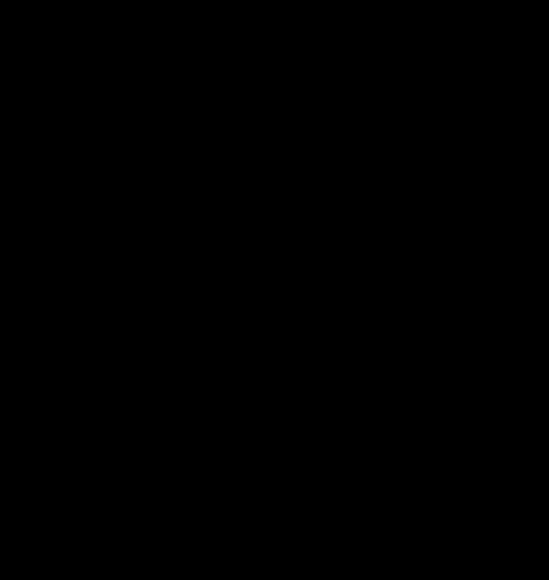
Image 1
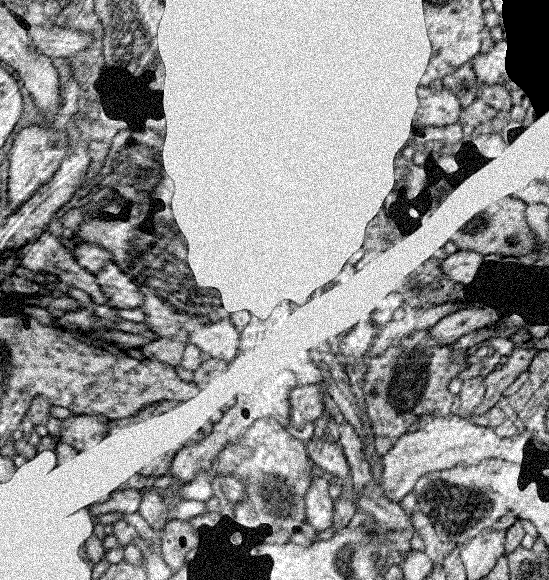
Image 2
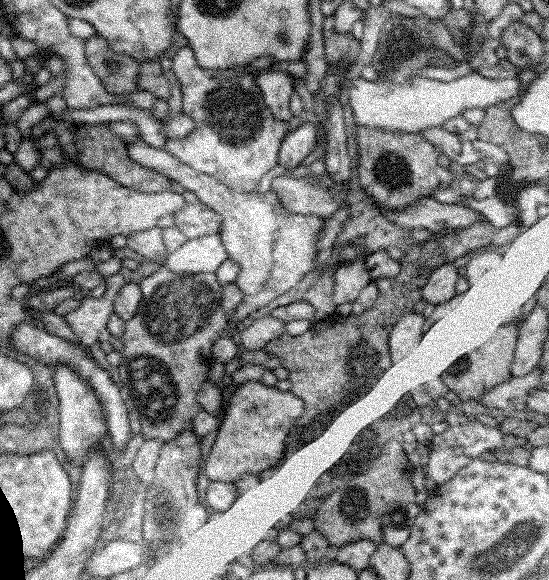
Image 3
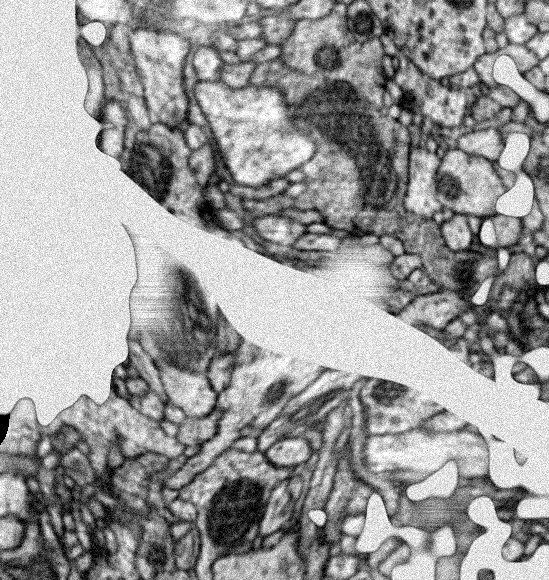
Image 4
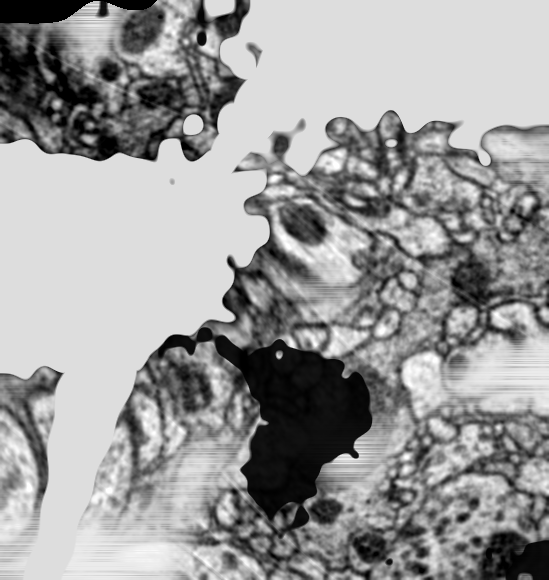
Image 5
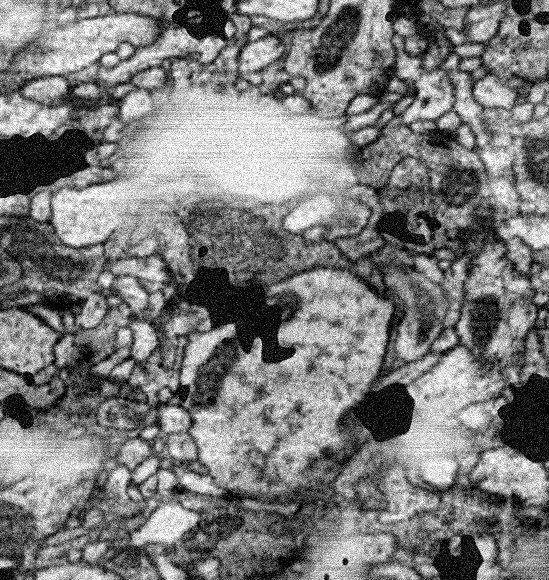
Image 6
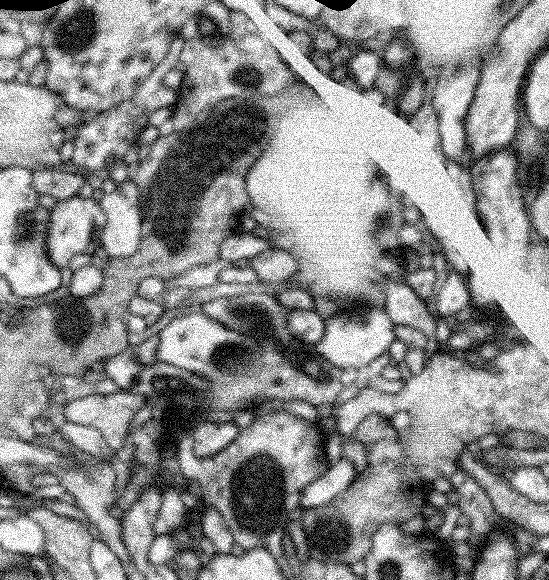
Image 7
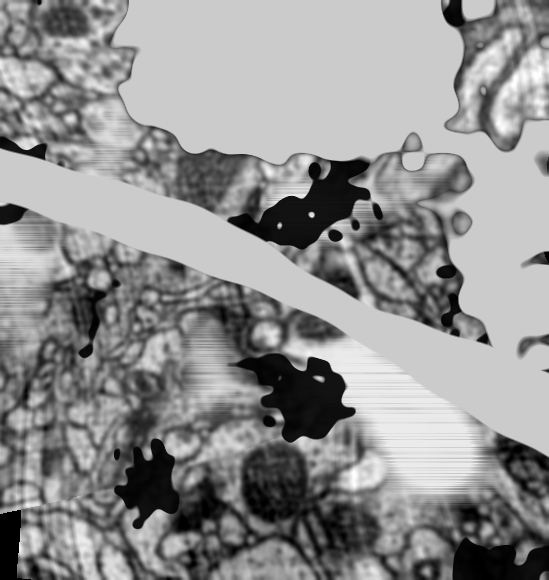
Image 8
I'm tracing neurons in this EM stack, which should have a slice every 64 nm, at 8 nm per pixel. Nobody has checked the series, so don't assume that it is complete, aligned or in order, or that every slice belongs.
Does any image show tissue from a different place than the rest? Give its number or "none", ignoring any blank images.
6

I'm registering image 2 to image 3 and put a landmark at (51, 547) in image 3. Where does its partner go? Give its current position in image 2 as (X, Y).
(4, 65)

